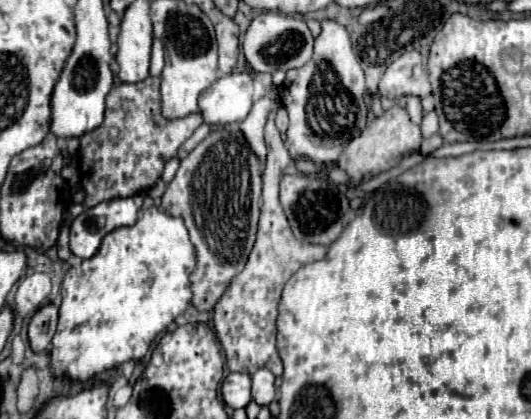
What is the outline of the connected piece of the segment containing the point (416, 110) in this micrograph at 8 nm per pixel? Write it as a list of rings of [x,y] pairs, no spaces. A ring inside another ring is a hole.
[[[409,97],[405,109],[407,109],[411,121],[415,121],[419,125],[421,123],[421,103],[419,103],[419,99],[417,97]]]

